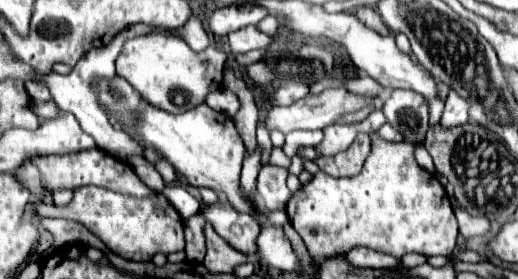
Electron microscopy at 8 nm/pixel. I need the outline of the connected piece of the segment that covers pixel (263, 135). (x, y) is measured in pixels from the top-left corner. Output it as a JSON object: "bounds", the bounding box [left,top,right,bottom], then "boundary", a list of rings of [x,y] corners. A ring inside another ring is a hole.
{"bounds":[258,107,272,165],"boundary":[[[260,107],[260,121],[258,121],[258,145],[260,145],[260,149],[262,149],[262,165],[266,165],[268,163],[268,157],[270,157],[270,153],[272,153],[272,141],[270,141],[270,135],[268,135],[268,131],[264,129],[264,125],[262,125],[262,121],[264,121],[264,111],[266,109],[262,109]]]}

